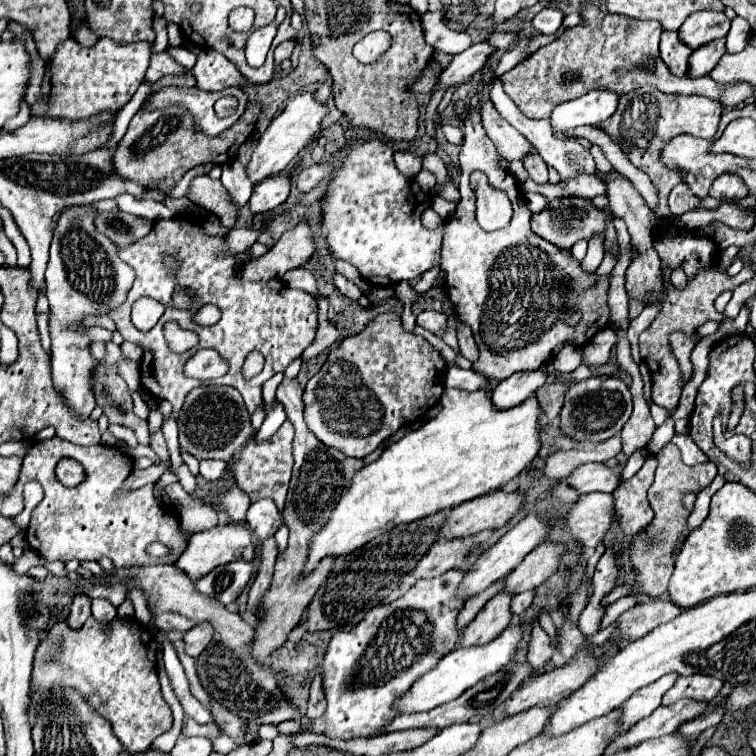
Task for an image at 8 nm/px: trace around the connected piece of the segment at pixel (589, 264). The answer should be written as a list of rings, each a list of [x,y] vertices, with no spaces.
[[[595,235],[591,239],[591,247],[587,249],[587,255],[585,255],[581,265],[583,265],[585,271],[595,271],[601,261],[603,261],[603,239]]]

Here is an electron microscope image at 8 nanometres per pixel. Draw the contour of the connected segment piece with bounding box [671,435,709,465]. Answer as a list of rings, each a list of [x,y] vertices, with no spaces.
[[[673,435],[672,443],[679,447],[683,455],[685,465],[695,465],[695,463],[707,463],[709,457],[695,445],[695,441],[689,435]]]

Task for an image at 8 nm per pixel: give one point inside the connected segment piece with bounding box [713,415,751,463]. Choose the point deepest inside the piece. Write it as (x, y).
(737, 447)

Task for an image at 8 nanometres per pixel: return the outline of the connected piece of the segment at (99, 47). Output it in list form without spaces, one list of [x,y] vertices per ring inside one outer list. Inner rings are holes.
[[[67,39],[57,47],[55,57],[49,61],[43,79],[43,99],[31,107],[33,117],[61,117],[61,119],[85,119],[99,111],[117,113],[145,81],[153,43],[113,43],[113,39],[99,39],[93,47],[83,47],[73,39]]]

